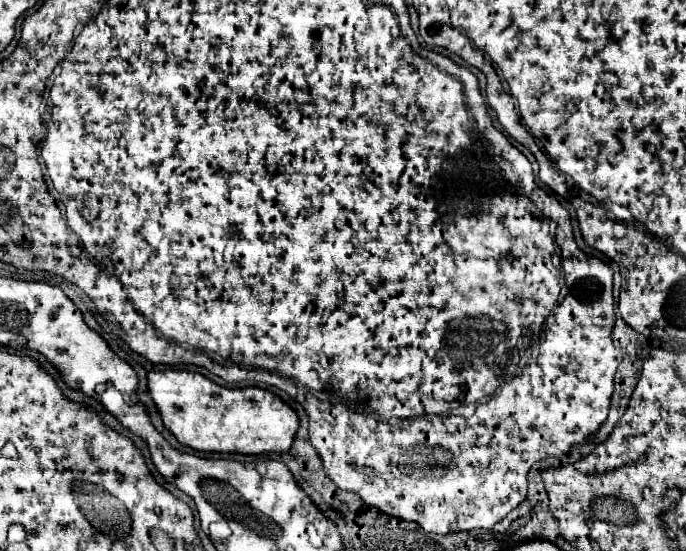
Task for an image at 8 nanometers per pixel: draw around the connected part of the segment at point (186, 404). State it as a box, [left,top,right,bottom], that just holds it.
[148,370,298,452]

